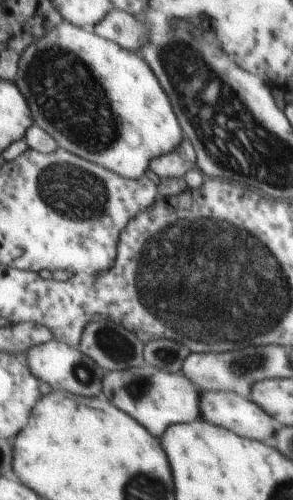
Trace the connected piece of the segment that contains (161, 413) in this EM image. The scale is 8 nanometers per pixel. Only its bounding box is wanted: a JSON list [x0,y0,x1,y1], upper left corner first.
[101,365,200,439]

